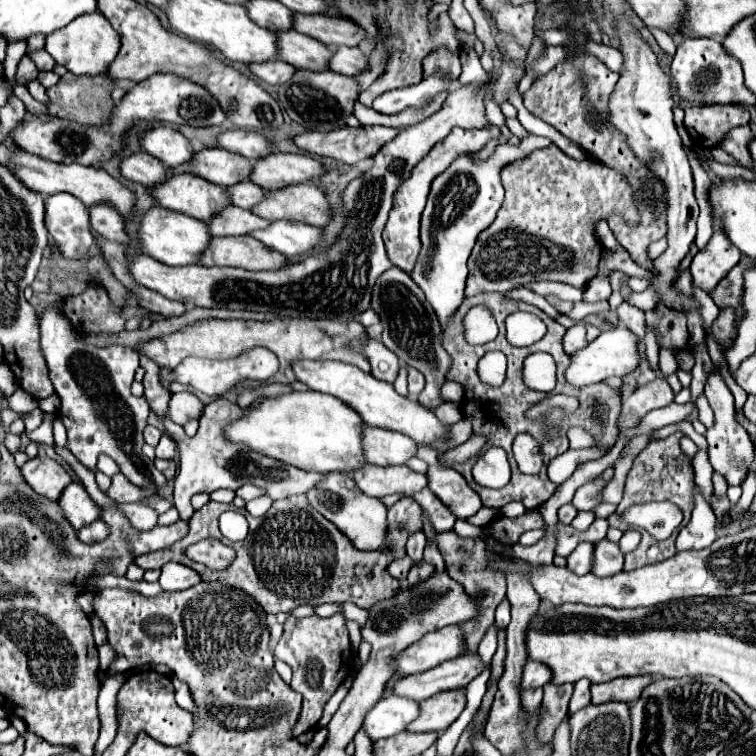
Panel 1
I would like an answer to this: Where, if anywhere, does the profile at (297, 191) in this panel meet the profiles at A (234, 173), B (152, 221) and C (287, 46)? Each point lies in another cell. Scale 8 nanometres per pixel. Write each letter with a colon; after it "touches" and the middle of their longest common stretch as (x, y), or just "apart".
A: apart
B: apart
C: apart

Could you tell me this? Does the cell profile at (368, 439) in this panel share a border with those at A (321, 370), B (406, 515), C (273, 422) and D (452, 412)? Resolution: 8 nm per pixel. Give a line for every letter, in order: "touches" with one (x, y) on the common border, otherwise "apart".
A: touches (392, 430)
B: apart
C: touches (362, 444)
D: apart

